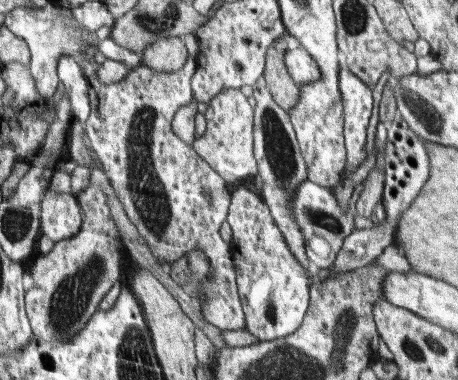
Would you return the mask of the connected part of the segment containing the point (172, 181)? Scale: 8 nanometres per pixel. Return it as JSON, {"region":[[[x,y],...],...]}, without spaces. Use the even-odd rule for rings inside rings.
{"region":[[[80,52],[76,59],[84,69],[84,77],[88,81],[91,113],[84,122],[85,131],[91,140],[93,151],[98,155],[111,186],[116,190],[118,199],[138,234],[146,240],[151,253],[163,266],[179,261],[186,253],[202,251],[210,261],[210,269],[206,273],[208,279],[202,283],[204,301],[200,312],[208,323],[221,331],[244,330],[246,316],[239,295],[238,268],[235,255],[230,244],[220,237],[220,225],[227,220],[231,205],[231,186],[208,165],[193,145],[185,143],[177,137],[173,130],[173,121],[184,105],[193,102],[190,78],[196,71],[196,61],[188,55],[186,64],[175,72],[156,72],[148,66],[131,67],[124,79],[113,83],[100,82],[96,69],[98,63],[87,52]]]}

